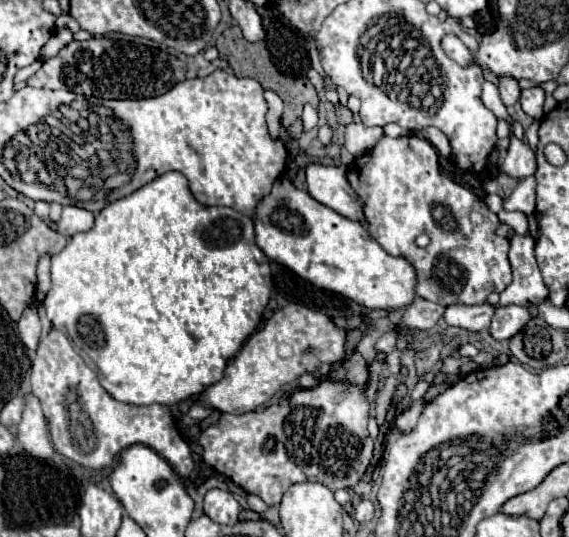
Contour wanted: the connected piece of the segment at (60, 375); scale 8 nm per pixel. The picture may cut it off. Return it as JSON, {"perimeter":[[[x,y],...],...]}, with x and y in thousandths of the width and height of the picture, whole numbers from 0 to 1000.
{"perimeter":[[[90,611],[65,648],[54,678],[54,726],[72,745],[97,838],[142,868],[167,875],[188,872],[216,834],[255,827],[297,857],[315,886],[332,886],[339,875],[336,838],[304,790],[301,760],[293,752],[234,756],[195,741],[178,723],[170,696],[100,611]]]}

